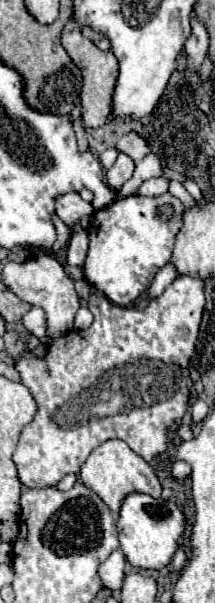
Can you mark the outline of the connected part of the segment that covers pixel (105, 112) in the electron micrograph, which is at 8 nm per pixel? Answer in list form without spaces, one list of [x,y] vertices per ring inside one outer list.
[[[70,19],[62,31],[62,47],[66,47],[68,55],[74,59],[74,63],[78,63],[82,77],[84,77],[84,87],[82,87],[82,95],[80,95],[80,103],[82,103],[82,119],[84,119],[84,127],[104,127],[106,123],[110,123],[112,117],[112,95],[114,95],[114,87],[116,87],[116,77],[118,77],[118,59],[114,57],[112,51],[100,51],[90,39],[86,39],[80,31],[80,27],[74,23],[74,19]]]

